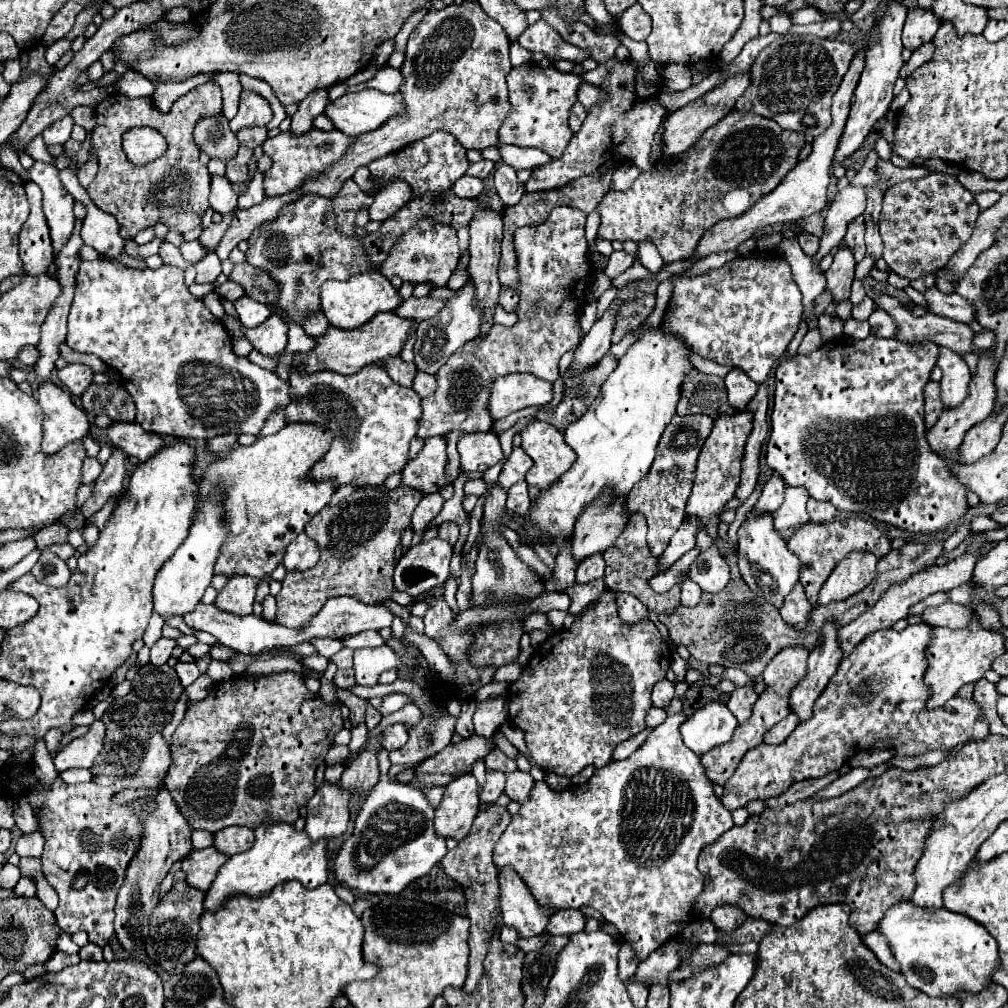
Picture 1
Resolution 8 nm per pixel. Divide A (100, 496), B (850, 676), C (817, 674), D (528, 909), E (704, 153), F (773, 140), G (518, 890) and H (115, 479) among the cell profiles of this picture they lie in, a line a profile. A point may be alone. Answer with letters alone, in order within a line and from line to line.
A H
B
C
D G
E F

